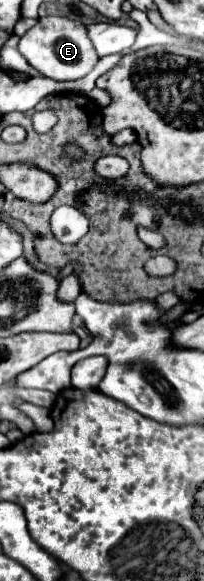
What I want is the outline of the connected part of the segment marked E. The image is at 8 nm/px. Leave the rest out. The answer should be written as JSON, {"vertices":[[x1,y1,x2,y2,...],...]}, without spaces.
{"vertices":[[65,16,39,18,37,24,31,30,27,30,27,34,21,38,19,50,33,68,37,68,43,76,57,82,79,80,87,76,99,62,99,54,95,52,87,26,81,24,79,20,71,20]]}

